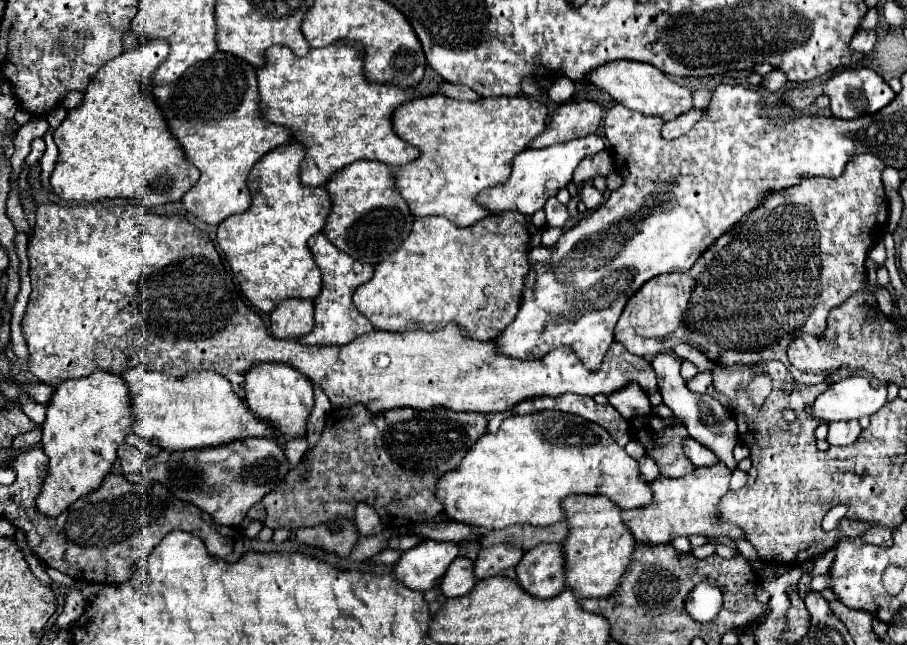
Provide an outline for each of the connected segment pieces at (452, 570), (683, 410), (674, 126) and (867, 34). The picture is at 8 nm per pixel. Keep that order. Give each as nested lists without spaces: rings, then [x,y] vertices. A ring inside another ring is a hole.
[[[457,558],[453,564],[447,568],[443,582],[441,582],[441,592],[447,598],[457,598],[457,596],[467,596],[477,578],[473,576],[473,562],[467,558]]]
[[[657,354],[651,362],[655,374],[657,374],[657,384],[659,384],[659,394],[663,396],[663,402],[673,410],[673,414],[677,418],[681,418],[681,422],[685,424],[685,428],[689,430],[689,436],[695,438],[699,444],[713,448],[713,452],[717,452],[719,460],[727,464],[729,470],[737,468],[737,460],[733,458],[733,448],[737,444],[737,422],[733,418],[733,414],[729,410],[725,410],[715,398],[707,396],[707,394],[695,394],[685,386],[685,380],[679,374],[679,366],[681,360],[675,358],[673,354]]]
[[[689,110],[689,112],[681,114],[679,118],[675,118],[671,122],[665,122],[663,130],[661,130],[661,136],[665,140],[673,140],[673,138],[679,138],[679,136],[687,134],[693,128],[693,124],[699,120],[699,116],[703,116],[703,110],[697,110],[697,112]]]
[[[859,30],[851,42],[851,50],[853,52],[863,52],[863,54],[869,54],[873,50],[877,42],[877,36],[875,36],[875,30]]]

